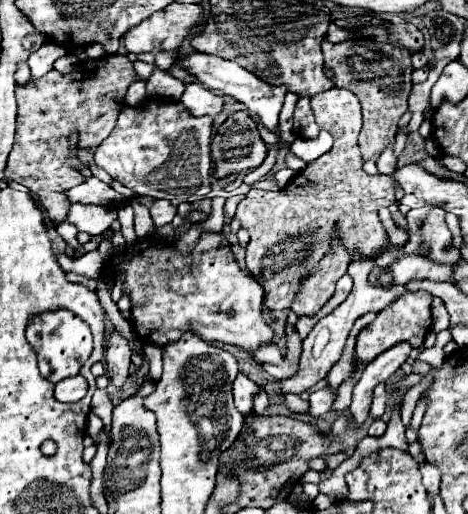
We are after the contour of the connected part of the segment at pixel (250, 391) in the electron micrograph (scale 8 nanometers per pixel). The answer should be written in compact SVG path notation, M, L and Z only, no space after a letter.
M243 373L237 375L237 379L233 381L233 401L235 401L235 407L239 413L243 413L243 415L251 413L253 395L257 389L259 389L259 385L253 383L251 379L247 379Z

